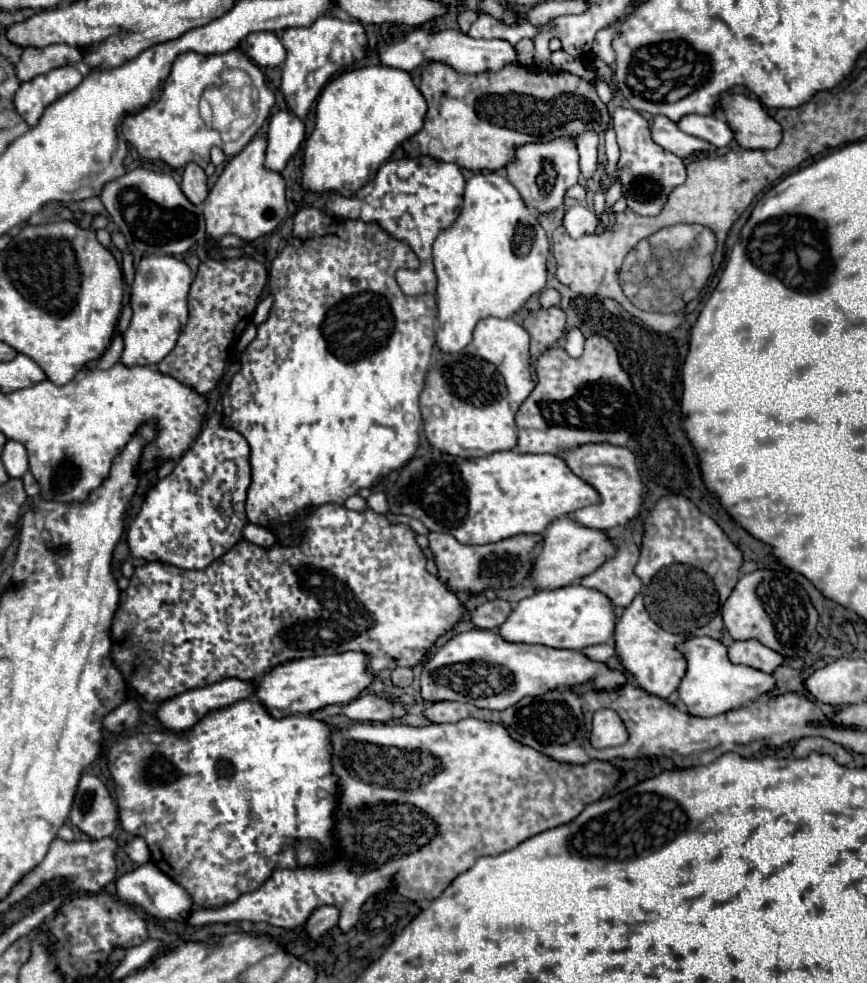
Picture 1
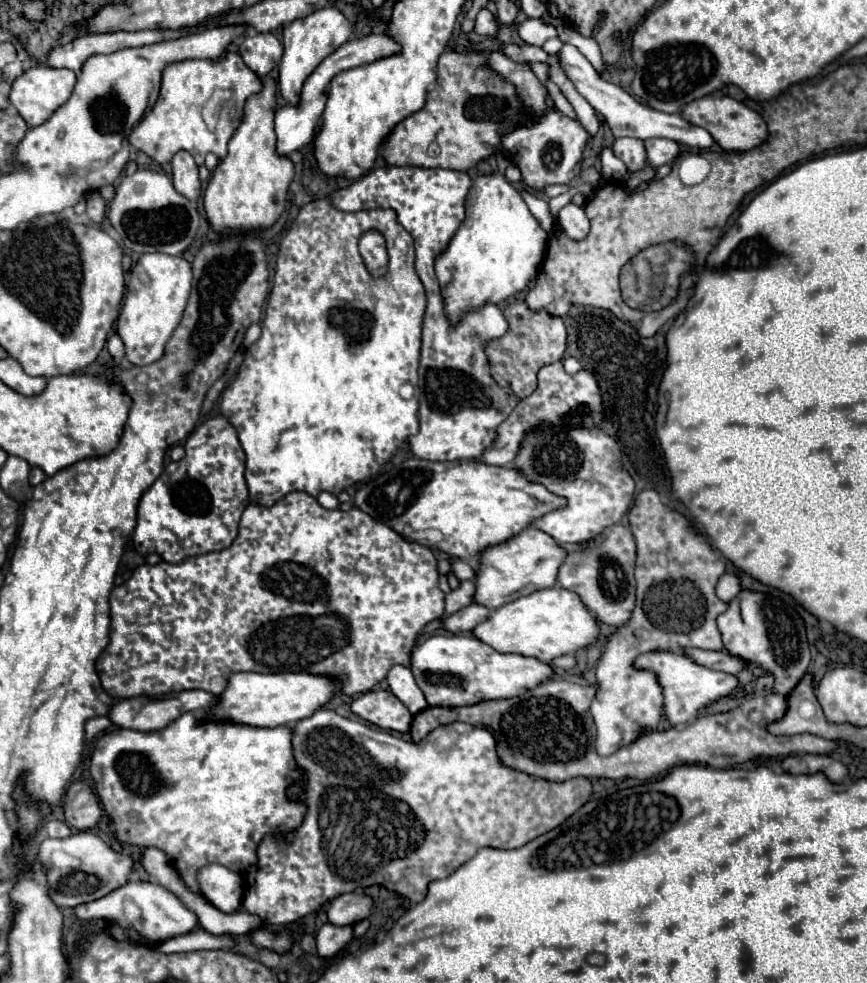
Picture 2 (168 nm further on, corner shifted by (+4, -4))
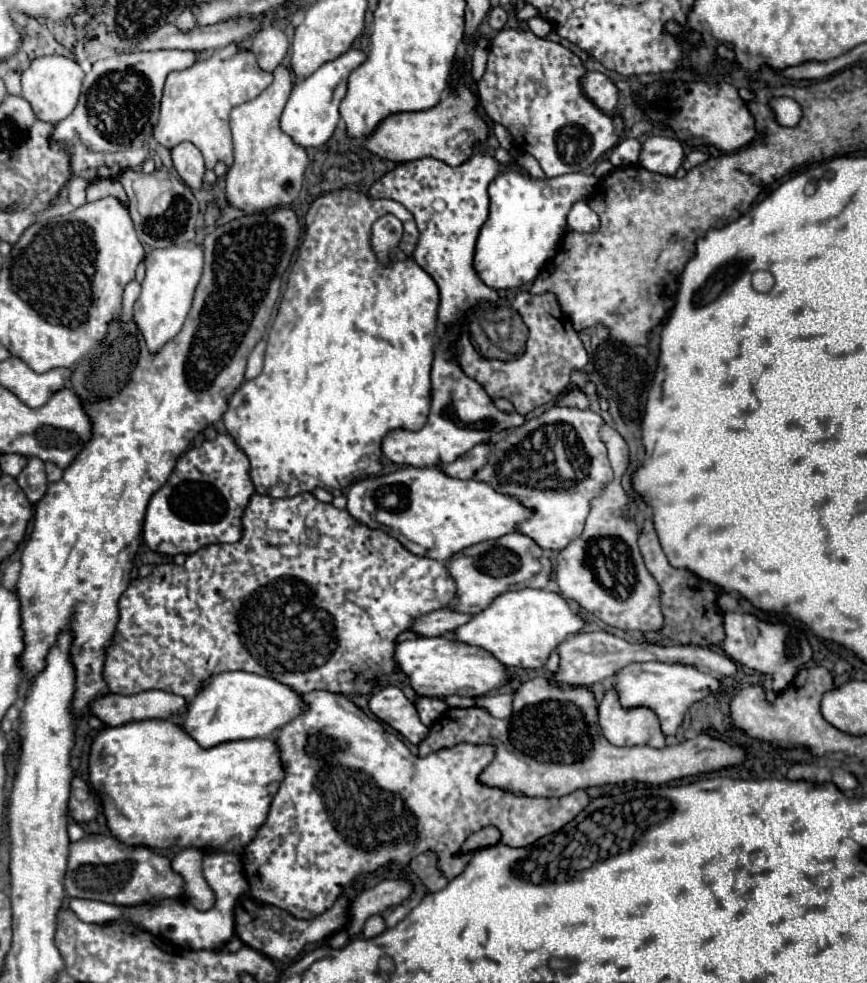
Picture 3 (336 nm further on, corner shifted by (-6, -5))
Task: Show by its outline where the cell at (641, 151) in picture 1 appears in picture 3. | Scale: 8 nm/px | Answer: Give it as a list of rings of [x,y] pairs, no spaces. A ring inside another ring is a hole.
[[[624,139],[614,147],[614,151],[610,155],[610,163],[614,167],[636,165],[638,157],[640,157],[640,149],[642,149],[642,145],[636,139]]]

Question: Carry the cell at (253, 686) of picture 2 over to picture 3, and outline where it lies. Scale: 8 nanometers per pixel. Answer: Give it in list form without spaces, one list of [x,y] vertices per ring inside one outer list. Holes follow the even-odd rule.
[[[228,671],[212,675],[202,683],[198,695],[188,701],[186,713],[182,717],[172,717],[176,725],[182,727],[200,747],[210,749],[226,741],[238,739],[264,739],[272,737],[282,725],[302,713],[302,697],[290,687],[246,671]]]

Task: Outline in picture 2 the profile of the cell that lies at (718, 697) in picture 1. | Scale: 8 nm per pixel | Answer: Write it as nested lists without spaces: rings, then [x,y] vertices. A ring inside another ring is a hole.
[[[652,650],[652,652],[640,654],[634,664],[636,664],[636,668],[648,668],[648,670],[656,672],[658,682],[664,688],[664,712],[666,712],[666,718],[670,720],[672,726],[688,724],[690,720],[700,716],[700,712],[704,708],[708,708],[710,704],[718,702],[720,698],[732,694],[738,688],[736,676],[700,666],[696,660],[688,658],[688,654],[684,654],[684,652]]]

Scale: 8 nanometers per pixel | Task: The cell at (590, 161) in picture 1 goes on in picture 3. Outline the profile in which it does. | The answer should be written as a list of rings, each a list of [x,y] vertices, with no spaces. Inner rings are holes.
[[[590,71],[582,77],[584,93],[606,113],[612,113],[618,103],[618,87],[598,71]]]

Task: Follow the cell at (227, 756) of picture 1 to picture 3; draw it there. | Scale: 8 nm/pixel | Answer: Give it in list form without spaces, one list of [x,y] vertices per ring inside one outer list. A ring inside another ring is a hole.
[[[152,719],[152,721],[132,721],[120,727],[104,727],[98,731],[98,735],[92,741],[90,757],[88,757],[88,769],[90,769],[90,783],[94,785],[96,793],[102,799],[102,811],[106,815],[106,823],[110,833],[120,839],[126,845],[146,845],[152,849],[170,849],[170,847],[198,847],[202,851],[230,851],[230,853],[242,853],[244,847],[254,839],[258,827],[266,821],[268,809],[272,803],[274,793],[278,791],[280,781],[284,779],[282,763],[280,763],[280,751],[274,739],[248,739],[248,741],[228,741],[220,743],[212,749],[202,749],[190,735],[186,735],[176,723],[170,719]]]

